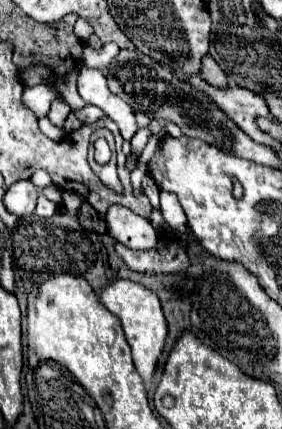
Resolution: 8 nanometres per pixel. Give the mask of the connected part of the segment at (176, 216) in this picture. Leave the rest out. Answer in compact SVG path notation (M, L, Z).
M160 189L160 207L162 207L164 219L166 219L174 229L184 229L186 219L184 219L184 213L182 213L182 209L180 209L178 197L176 197L174 193Z

